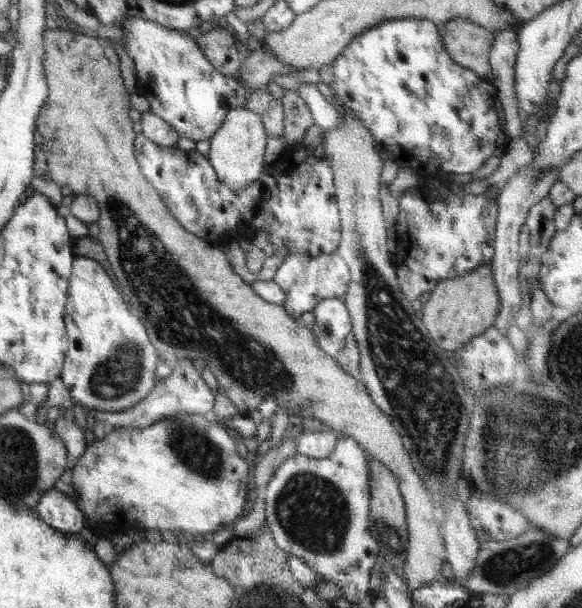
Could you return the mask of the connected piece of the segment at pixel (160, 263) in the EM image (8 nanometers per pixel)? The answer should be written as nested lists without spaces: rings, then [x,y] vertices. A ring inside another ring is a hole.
[[[46,28],[45,31],[43,31],[42,44],[44,45],[43,72],[45,72],[45,80],[47,80],[48,95],[47,99],[45,99],[45,103],[43,103],[41,107],[41,111],[39,111],[36,126],[37,131],[44,139],[42,148],[47,158],[49,176],[51,176],[59,187],[69,186],[73,195],[87,193],[95,197],[95,200],[98,202],[98,207],[100,208],[98,218],[100,231],[97,241],[103,246],[107,258],[109,258],[109,264],[112,270],[111,275],[116,284],[119,282],[117,285],[120,292],[129,298],[129,308],[137,315],[137,318],[143,322],[143,326],[145,326],[147,334],[149,334],[149,340],[151,340],[151,344],[153,344],[155,350],[158,351],[159,356],[163,358],[163,362],[170,367],[174,367],[176,361],[183,359],[195,360],[200,358],[200,360],[207,362],[207,368],[213,372],[219,383],[219,392],[225,394],[225,396],[233,402],[233,405],[240,414],[250,415],[253,411],[257,411],[259,405],[265,400],[265,397],[271,395],[277,399],[278,407],[286,408],[289,411],[306,412],[316,423],[325,424],[326,429],[333,428],[344,435],[353,437],[360,447],[371,455],[371,458],[383,464],[383,466],[387,466],[387,468],[391,470],[391,474],[393,474],[393,476],[397,478],[397,482],[399,482],[399,490],[406,506],[406,522],[408,523],[409,546],[404,566],[404,580],[406,581],[406,586],[409,588],[409,592],[419,590],[421,586],[427,585],[429,582],[445,581],[441,571],[443,570],[443,564],[446,562],[446,544],[440,532],[437,507],[433,504],[429,492],[427,492],[425,488],[425,484],[421,478],[419,478],[419,475],[415,473],[415,469],[413,469],[413,465],[411,465],[411,458],[407,455],[403,446],[401,436],[399,436],[399,433],[393,427],[391,420],[379,409],[379,406],[373,403],[363,382],[357,381],[353,376],[349,375],[349,373],[345,373],[343,367],[335,361],[335,358],[329,356],[329,354],[325,353],[325,351],[319,347],[319,343],[317,343],[317,339],[315,339],[315,335],[313,335],[313,331],[311,331],[308,325],[301,321],[295,321],[290,314],[287,314],[287,311],[285,311],[283,307],[273,304],[272,302],[267,302],[267,300],[263,300],[261,296],[257,296],[257,294],[253,292],[250,283],[245,282],[239,273],[235,274],[235,271],[231,268],[228,258],[222,252],[221,248],[213,247],[208,242],[201,240],[199,237],[185,230],[185,228],[179,224],[179,221],[175,220],[175,217],[171,215],[171,211],[167,209],[167,205],[163,204],[163,199],[159,197],[157,189],[149,185],[149,182],[144,178],[135,156],[134,140],[137,134],[133,131],[134,122],[129,117],[129,110],[132,108],[131,103],[129,103],[131,95],[125,85],[123,85],[120,69],[121,62],[119,62],[117,53],[110,46],[110,42],[103,38],[90,38],[89,36],[84,36],[79,33],[73,33],[73,31],[67,28]],[[105,62],[107,64],[107,89],[105,89],[105,82],[101,82],[101,74],[97,74],[97,68],[101,70],[101,66]]]

